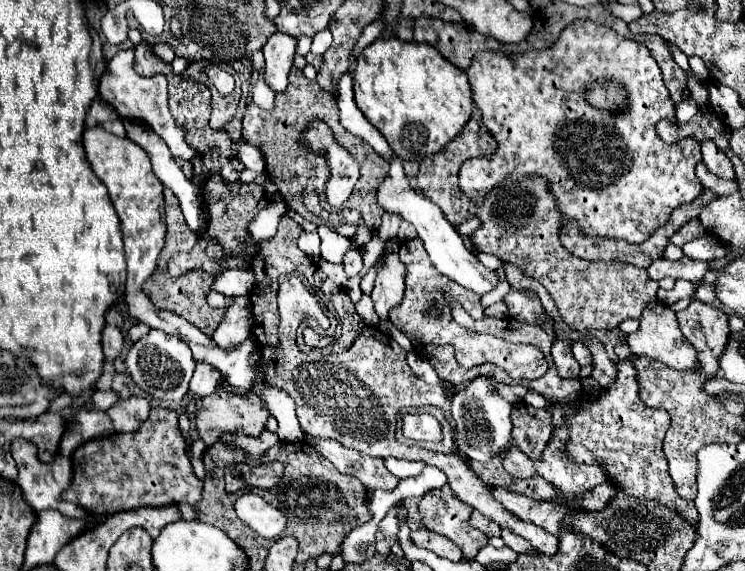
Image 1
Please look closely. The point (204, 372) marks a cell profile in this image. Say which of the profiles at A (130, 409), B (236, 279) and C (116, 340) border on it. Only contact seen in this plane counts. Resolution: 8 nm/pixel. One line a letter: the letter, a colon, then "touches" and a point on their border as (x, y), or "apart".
A: apart
B: apart
C: apart

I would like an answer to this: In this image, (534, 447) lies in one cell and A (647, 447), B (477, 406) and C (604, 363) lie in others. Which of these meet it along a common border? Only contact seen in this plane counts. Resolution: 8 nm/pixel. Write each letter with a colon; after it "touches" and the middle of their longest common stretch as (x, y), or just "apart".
A: touches (551, 420)
B: touches (512, 426)
C: apart

